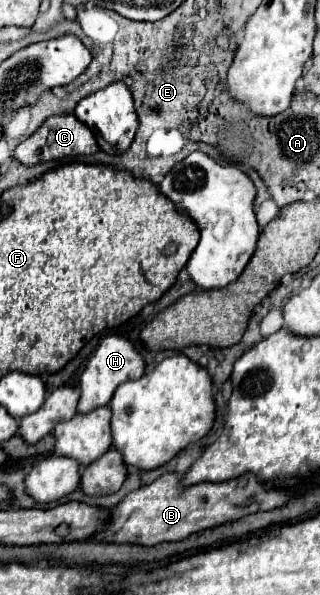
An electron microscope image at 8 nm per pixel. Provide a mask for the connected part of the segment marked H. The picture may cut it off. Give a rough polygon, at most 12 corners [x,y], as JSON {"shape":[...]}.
{"shape":[[103,338],[79,380],[77,412],[107,406],[145,362],[129,340]]}

